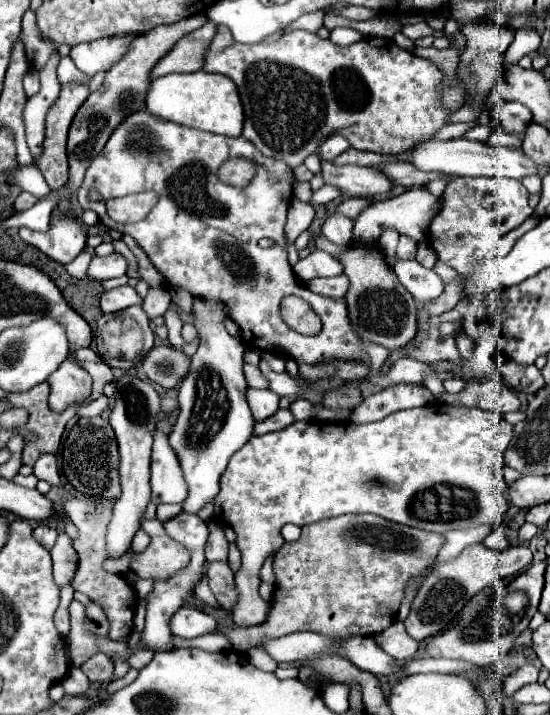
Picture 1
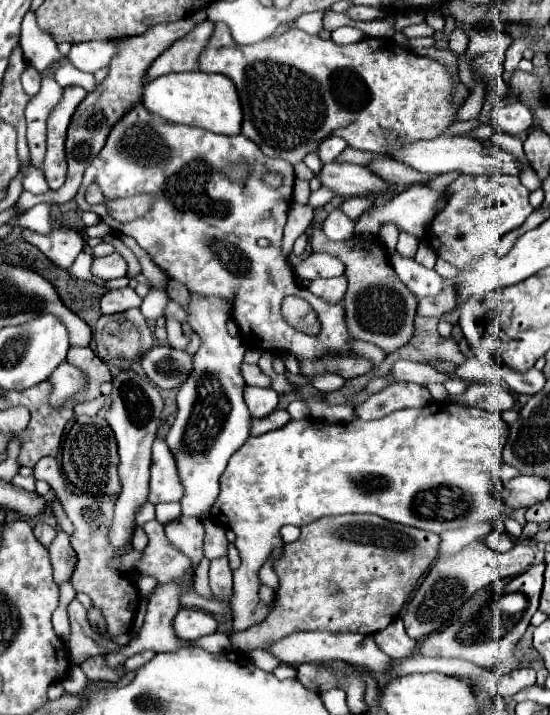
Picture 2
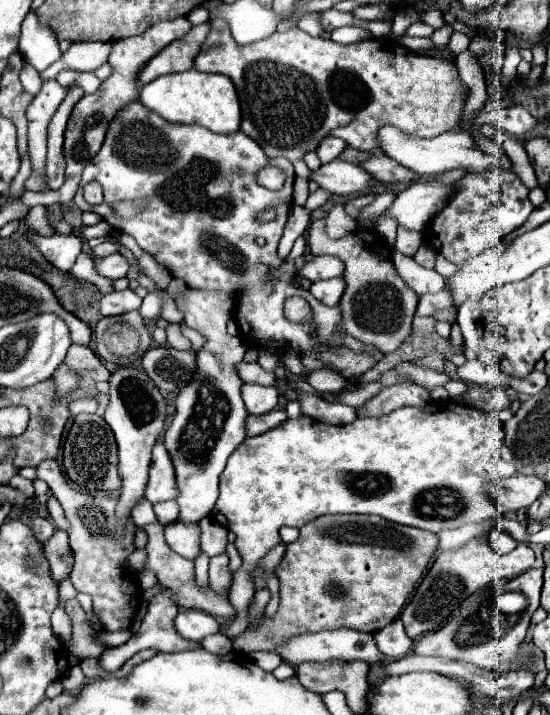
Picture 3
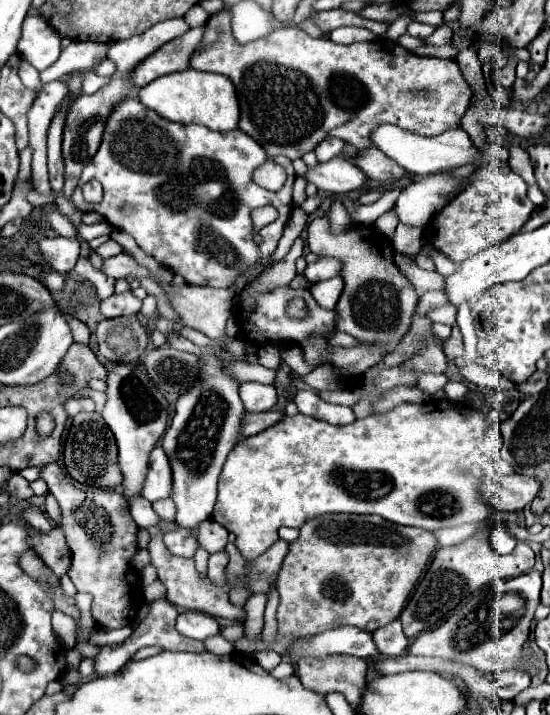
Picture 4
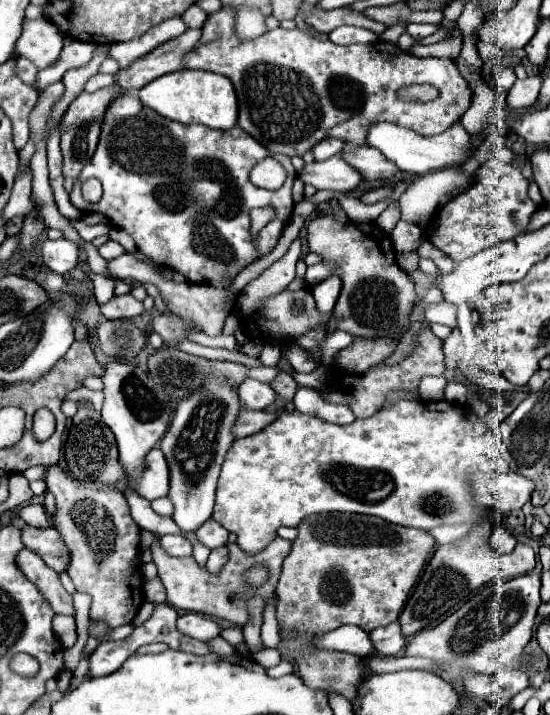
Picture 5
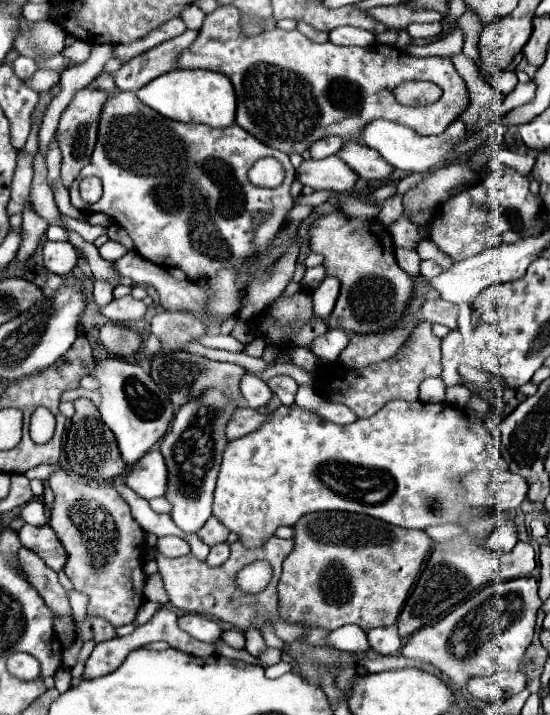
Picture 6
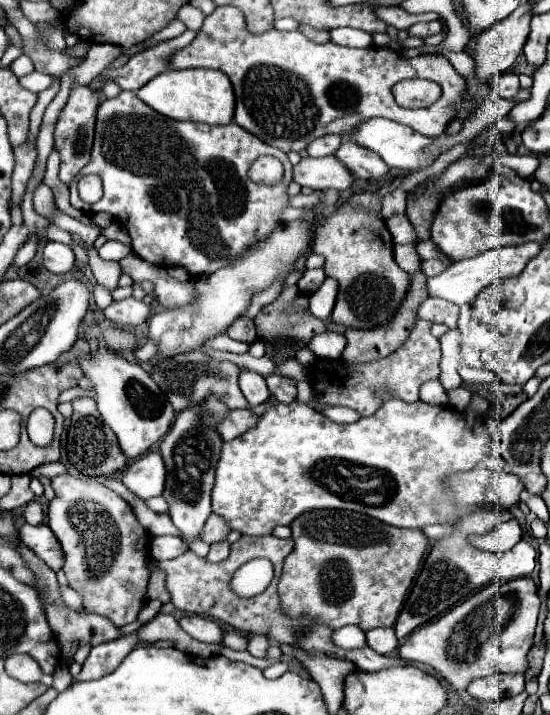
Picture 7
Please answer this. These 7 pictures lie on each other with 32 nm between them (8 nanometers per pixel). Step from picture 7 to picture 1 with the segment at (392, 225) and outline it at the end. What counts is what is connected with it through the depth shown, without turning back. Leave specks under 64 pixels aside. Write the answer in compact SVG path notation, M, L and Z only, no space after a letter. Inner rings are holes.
M400 236L396 256L398 256L398 258L402 258L402 260L414 260L414 258L416 258L416 242L414 242L412 238Z

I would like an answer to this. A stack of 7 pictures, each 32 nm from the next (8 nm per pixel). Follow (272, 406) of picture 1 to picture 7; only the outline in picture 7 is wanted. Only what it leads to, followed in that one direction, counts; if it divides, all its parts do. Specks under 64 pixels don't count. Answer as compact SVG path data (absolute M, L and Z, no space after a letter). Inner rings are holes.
M242 368L242 374L240 374L240 390L242 390L244 398L248 400L248 404L252 408L264 404L270 398L270 390L268 390L264 378L260 374L248 370L248 368Z

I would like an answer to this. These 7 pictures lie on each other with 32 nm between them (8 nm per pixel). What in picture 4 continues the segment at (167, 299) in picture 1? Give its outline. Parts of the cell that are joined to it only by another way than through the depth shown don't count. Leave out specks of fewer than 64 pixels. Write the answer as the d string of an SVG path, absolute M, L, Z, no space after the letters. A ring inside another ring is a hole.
M147 295L146 298L142 301L142 308L140 313L147 317L153 317L158 312L157 309L157 300L152 295Z

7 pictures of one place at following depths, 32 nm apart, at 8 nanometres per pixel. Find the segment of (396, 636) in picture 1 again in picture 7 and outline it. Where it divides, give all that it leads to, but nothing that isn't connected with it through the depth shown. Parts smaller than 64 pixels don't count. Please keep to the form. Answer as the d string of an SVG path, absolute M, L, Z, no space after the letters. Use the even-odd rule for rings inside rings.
M392 626L390 628L374 628L374 630L366 632L366 640L368 640L368 646L372 650L376 650L378 654L392 654L400 646L400 642L396 638L396 630Z

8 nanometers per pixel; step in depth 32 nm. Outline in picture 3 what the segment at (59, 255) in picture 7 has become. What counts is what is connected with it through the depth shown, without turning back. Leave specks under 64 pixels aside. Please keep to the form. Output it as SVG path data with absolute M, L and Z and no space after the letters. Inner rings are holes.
M26 232L26 236L38 246L46 260L62 272L68 272L82 252L82 238L76 234L54 232L52 236L40 236L36 232Z

